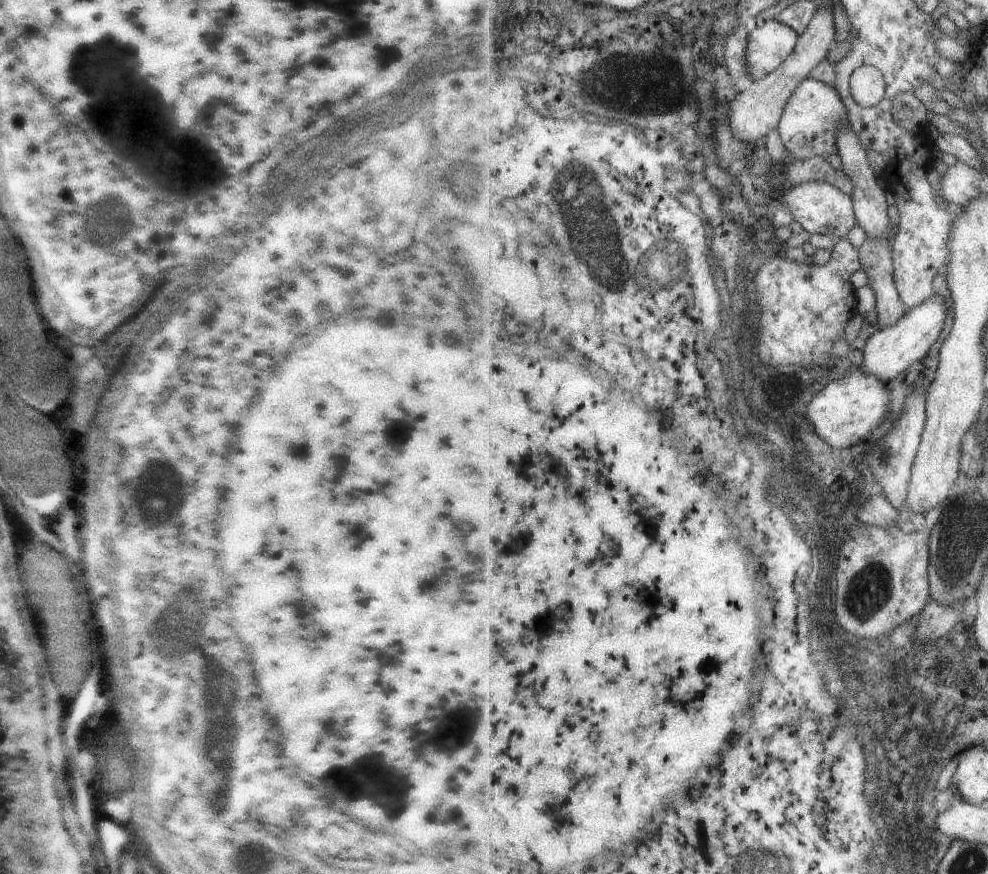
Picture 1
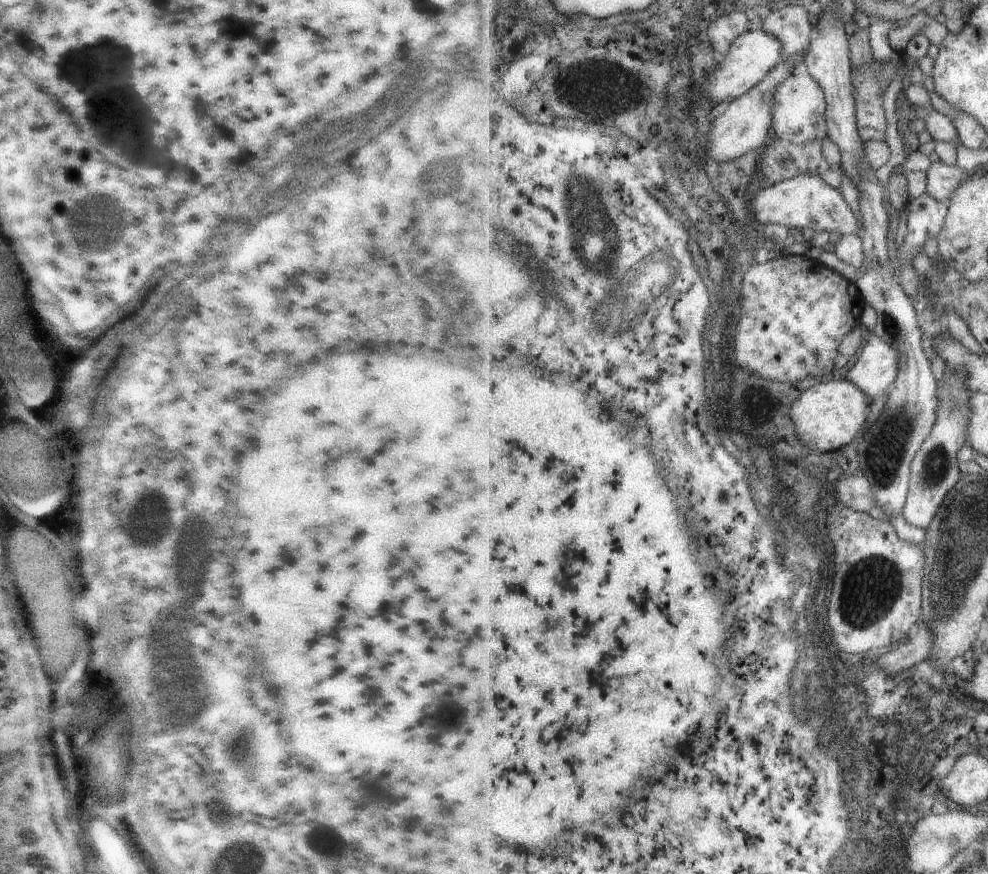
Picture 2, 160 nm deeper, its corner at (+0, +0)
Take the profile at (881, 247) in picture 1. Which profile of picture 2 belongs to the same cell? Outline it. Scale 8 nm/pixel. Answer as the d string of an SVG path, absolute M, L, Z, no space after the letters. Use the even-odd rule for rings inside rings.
M867 159L861 170L863 174L861 174L861 182L859 182L861 186L858 193L864 228L860 237L863 240L865 263L862 269L864 275L856 280L855 284L866 303L876 311L874 332L890 346L897 348L901 358L899 358L898 378L885 395L889 396L887 412L883 408L879 420L863 436L863 442L859 444L859 462L869 482L875 482L871 488L877 498L877 505L883 510L885 516L902 515L910 492L913 460L929 437L933 424L937 422L939 382L933 376L931 360L923 352L924 344L927 342L919 328L918 313L913 308L915 300L905 293L898 278L894 276L893 262L890 260L889 248L887 248L889 214L883 206L887 196L886 188L877 180L877 174Z

